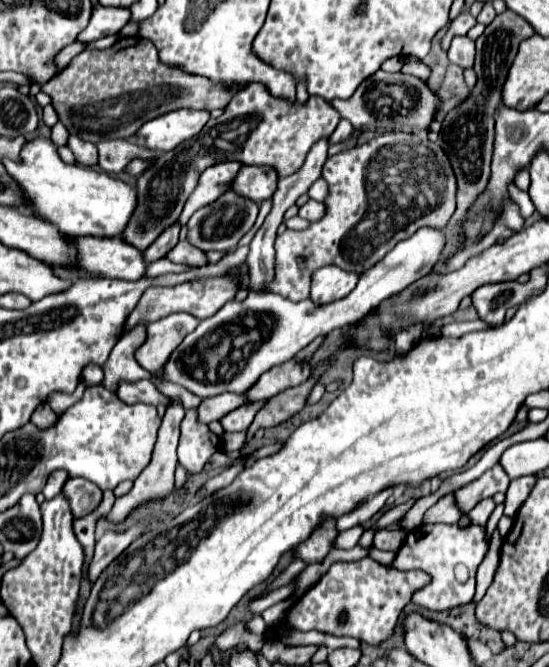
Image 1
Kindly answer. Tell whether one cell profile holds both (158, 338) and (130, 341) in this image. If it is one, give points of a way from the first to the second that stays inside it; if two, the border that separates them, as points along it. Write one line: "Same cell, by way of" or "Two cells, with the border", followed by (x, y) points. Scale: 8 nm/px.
Two cells, with the border (147, 325), (147, 341), (135, 352), (135, 358), (139, 361), (139, 364), (145, 370), (151, 372), (152, 375)

